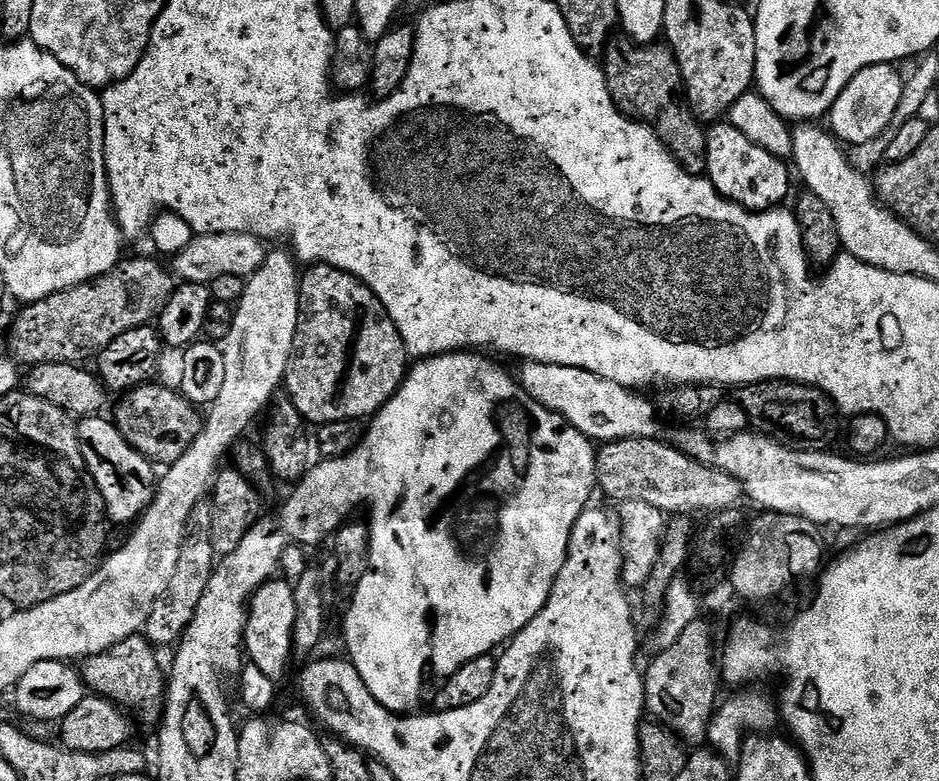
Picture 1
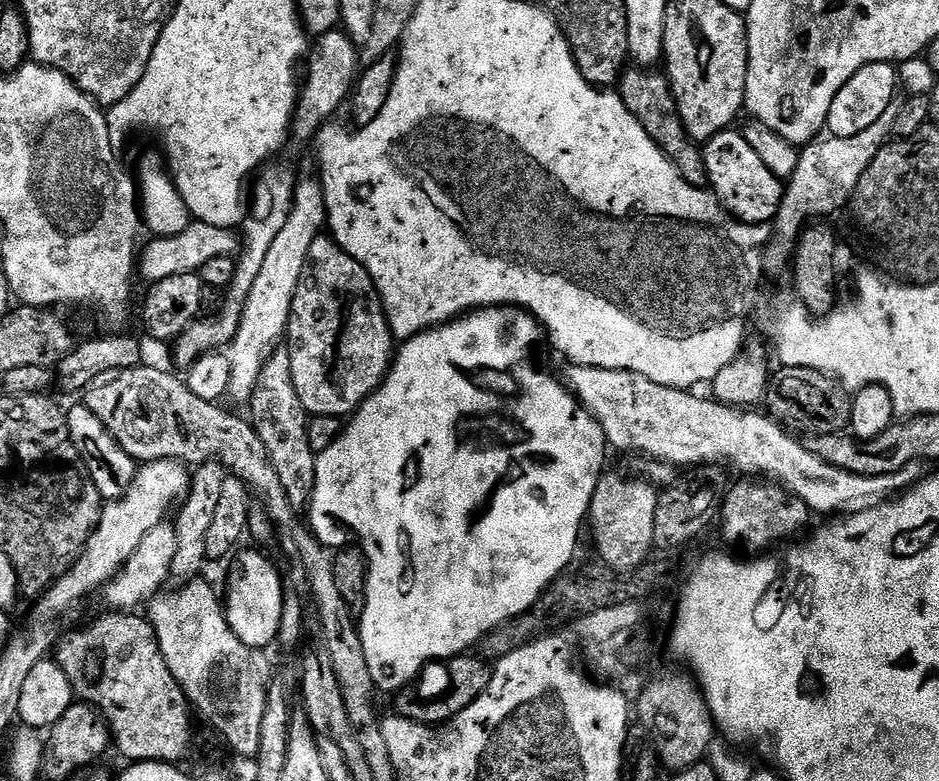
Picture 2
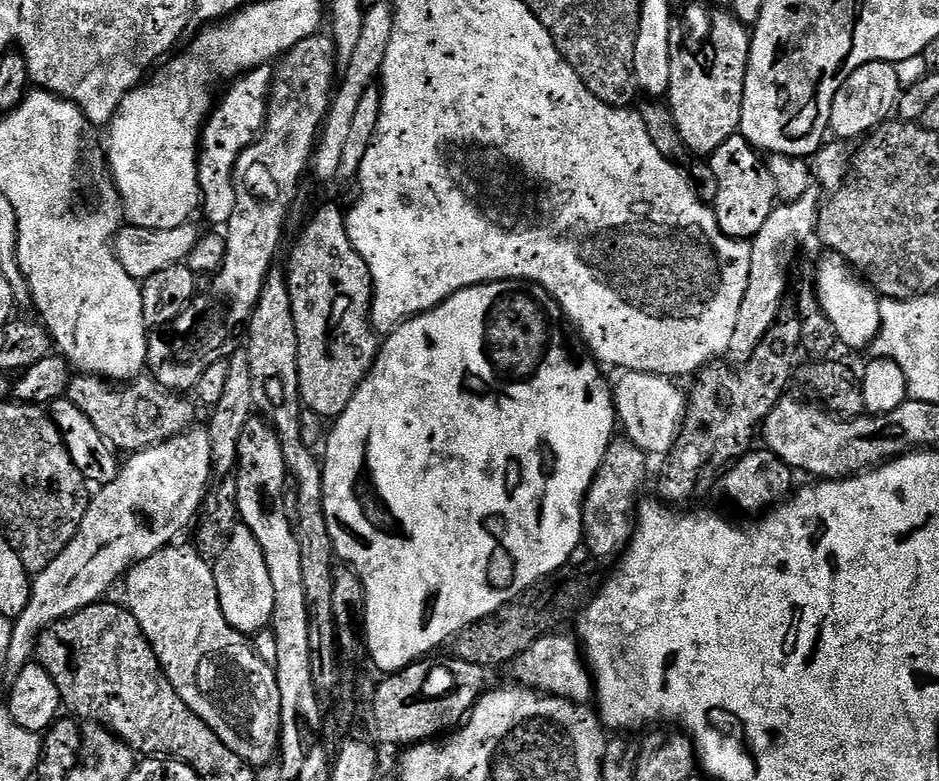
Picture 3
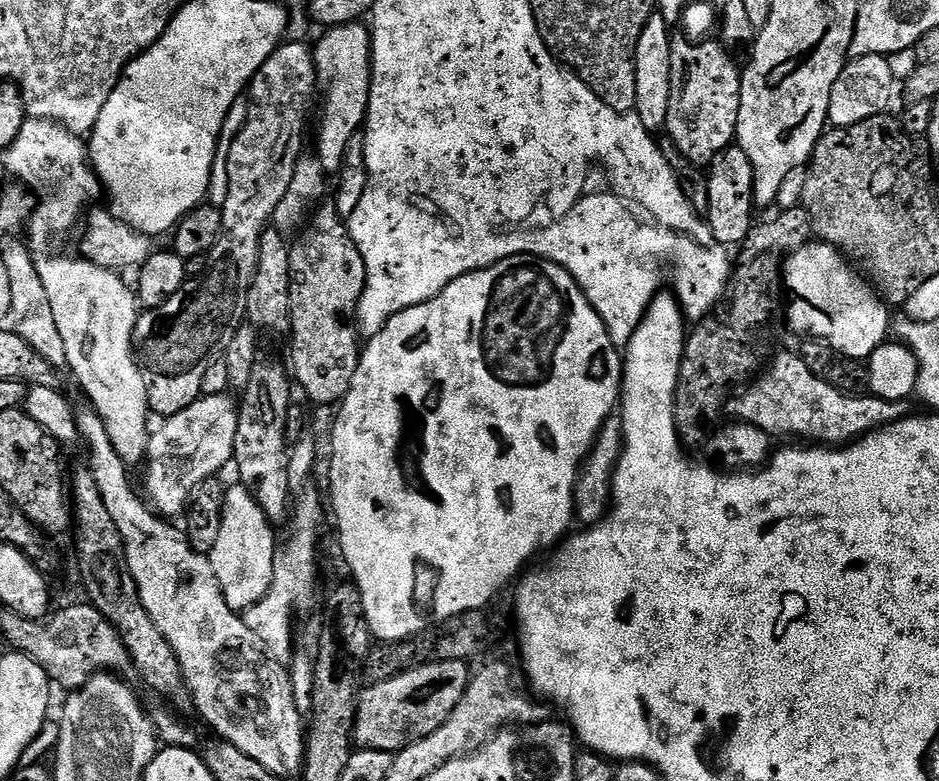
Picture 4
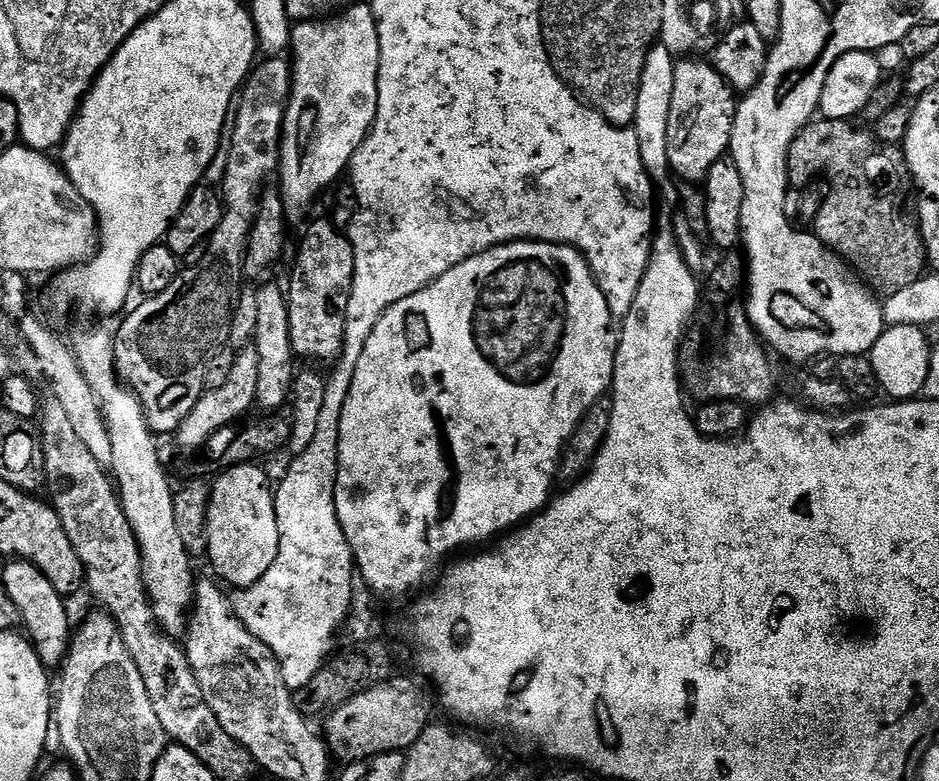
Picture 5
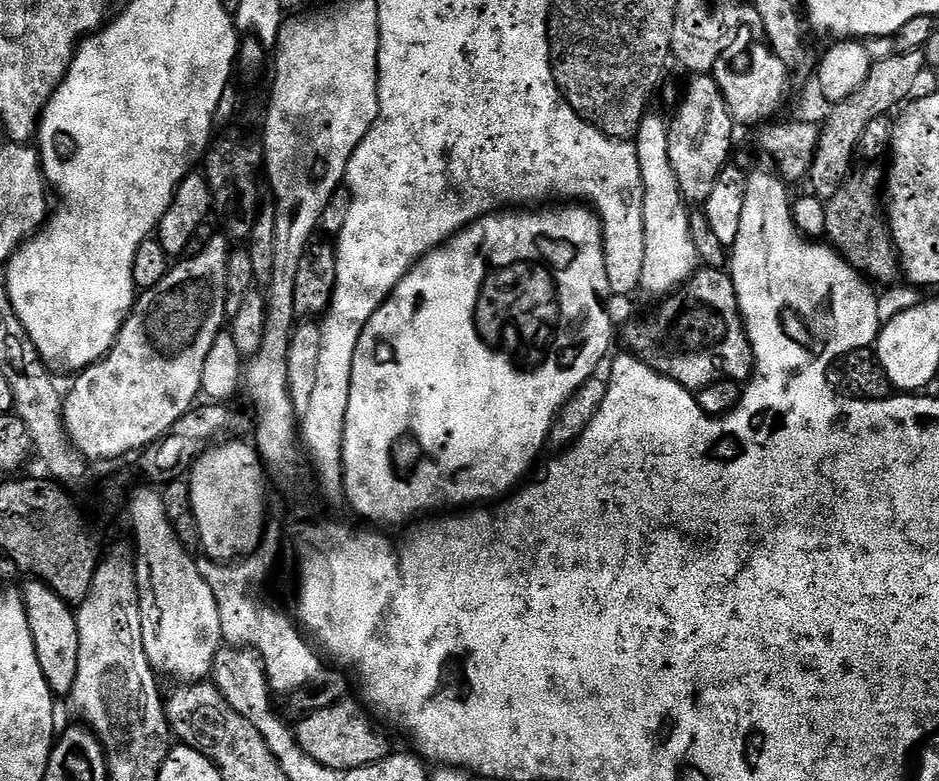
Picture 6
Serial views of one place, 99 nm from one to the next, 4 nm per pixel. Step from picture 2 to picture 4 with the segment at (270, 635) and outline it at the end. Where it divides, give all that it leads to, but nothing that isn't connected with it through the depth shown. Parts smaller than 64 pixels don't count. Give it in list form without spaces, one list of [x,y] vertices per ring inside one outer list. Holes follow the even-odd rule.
[[[229,487],[224,494],[222,510],[222,531],[214,550],[207,553],[214,566],[214,574],[222,586],[226,602],[241,614],[253,608],[270,590],[274,578],[274,566],[278,555],[276,532],[273,521],[264,513],[264,507],[257,502],[249,488]]]

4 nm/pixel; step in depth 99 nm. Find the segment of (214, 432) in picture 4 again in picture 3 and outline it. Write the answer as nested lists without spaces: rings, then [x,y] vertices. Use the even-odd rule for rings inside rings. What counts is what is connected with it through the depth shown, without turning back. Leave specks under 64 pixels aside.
[[[193,426],[180,436],[170,438],[161,444],[133,452],[120,465],[120,472],[114,482],[103,485],[100,492],[91,497],[88,509],[82,518],[76,537],[46,566],[46,570],[35,573],[32,581],[30,602],[22,614],[15,617],[12,637],[6,658],[2,661],[5,681],[11,682],[22,674],[22,670],[33,659],[36,651],[36,637],[45,632],[51,624],[72,616],[91,604],[101,603],[116,579],[123,577],[135,564],[142,562],[162,548],[169,547],[197,519],[204,497],[213,483],[212,442],[207,427]]]

